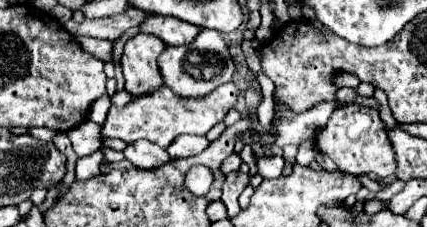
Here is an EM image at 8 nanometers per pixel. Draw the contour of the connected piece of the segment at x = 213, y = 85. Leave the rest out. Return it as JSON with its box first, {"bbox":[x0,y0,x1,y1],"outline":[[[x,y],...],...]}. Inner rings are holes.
{"bbox":[159,29,235,99],"outline":[[[203,29],[197,39],[189,45],[183,47],[167,47],[159,59],[159,73],[163,77],[163,83],[177,93],[183,99],[191,99],[191,97],[205,97],[209,95],[213,89],[217,89],[223,83],[231,81],[231,75],[235,71],[235,63],[233,57],[221,37],[221,33],[211,31],[211,29]]]}

